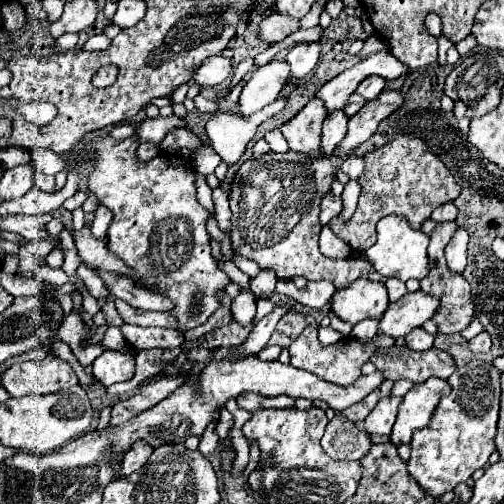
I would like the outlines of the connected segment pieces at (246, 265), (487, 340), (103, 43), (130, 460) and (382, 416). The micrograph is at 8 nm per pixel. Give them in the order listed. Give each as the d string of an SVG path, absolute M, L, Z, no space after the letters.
M233 255L233 257L235 257L235 265L237 265L243 273L247 273L251 279L253 279L253 277L257 277L257 273L261 271L261 269L259 269L259 265L257 265L255 261L243 259L243 257L239 257L239 255Z
M481 331L477 337L473 337L469 341L469 349L473 353L487 353L491 349L491 345L493 345L493 341L491 341L491 335L487 335L487 331Z
M97 33L97 35L93 35L93 37L87 39L87 43L85 43L83 49L85 51L103 51L103 49L109 47L109 43L111 43L111 39L105 33Z
M143 441L135 443L135 447L131 447L131 451L127 451L127 455L123 457L121 477L127 477L133 471L139 471L147 463L151 453L153 453L153 447L147 447L147 443L143 443Z
M385 397L381 399L375 409L365 419L365 431L369 435L389 435L391 427L397 417L397 407L401 399L399 397Z

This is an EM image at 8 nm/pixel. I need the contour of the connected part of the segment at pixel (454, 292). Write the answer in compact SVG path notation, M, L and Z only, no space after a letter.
M439 223L433 229L431 243L427 247L427 253L429 253L429 275L421 281L421 291L429 293L429 295L435 295L441 301L439 311L435 311L435 315L433 315L433 321L437 323L441 333L459 333L459 331L463 331L469 325L471 317L475 315L475 307L473 307L473 301L471 301L471 291L469 291L467 279L461 273L451 271L447 267L447 263L445 263L445 257L443 257L443 249L445 249L445 245L449 243L449 239L451 239L451 235L455 231L457 231L455 223Z

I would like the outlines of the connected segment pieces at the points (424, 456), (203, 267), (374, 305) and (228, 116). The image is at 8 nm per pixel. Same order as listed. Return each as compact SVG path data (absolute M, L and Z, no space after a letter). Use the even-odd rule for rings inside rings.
M471 359L463 367L457 367L449 377L453 391L441 399L431 425L415 431L411 441L409 475L419 483L427 497L439 499L453 491L455 485L467 481L479 467L485 467L489 455L495 451L495 427L499 421L501 399L501 371L479 359Z
M105 135L83 145L79 151L95 163L89 173L89 191L113 213L107 231L109 251L135 271L131 275L133 281L139 283L139 275L143 275L147 283L141 283L141 287L151 287L151 291L159 291L159 295L167 295L175 303L175 311L169 311L169 315L177 319L177 331L185 333L207 321L221 307L217 293L225 291L231 279L217 267L211 255L205 231L207 209L195 197L195 171L189 161L177 155L157 155L149 163L137 163L137 147L135 137L115 141L111 135ZM195 293L203 293L199 299L201 313L191 319L187 311L193 305Z
M357 279L353 285L335 291L331 305L339 319L357 325L363 319L381 317L389 307L389 297L383 283Z
M281 97L275 103L263 107L261 111L257 111L249 117L229 113L229 111L217 111L205 125L209 145L221 155L221 159L227 165L237 163L241 153L245 151L247 143L255 137L257 125L263 123L265 119L273 117L275 113L279 113L283 107L285 107L285 99Z

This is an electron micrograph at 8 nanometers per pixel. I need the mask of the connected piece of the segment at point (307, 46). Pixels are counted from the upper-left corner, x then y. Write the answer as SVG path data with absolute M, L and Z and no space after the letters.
M299 43L291 47L287 53L287 65L291 69L289 81L297 81L309 75L319 61L319 53L321 53L319 43Z

